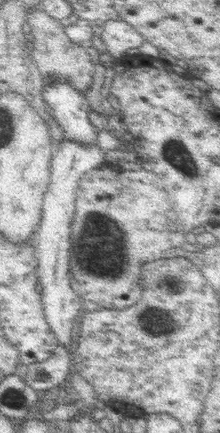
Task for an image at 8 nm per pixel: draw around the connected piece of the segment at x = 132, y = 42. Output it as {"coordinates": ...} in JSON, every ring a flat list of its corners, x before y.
{"coordinates":[[108,20,102,26,100,35,106,49,118,60,129,49,142,45,144,39,141,33,124,20]]}

